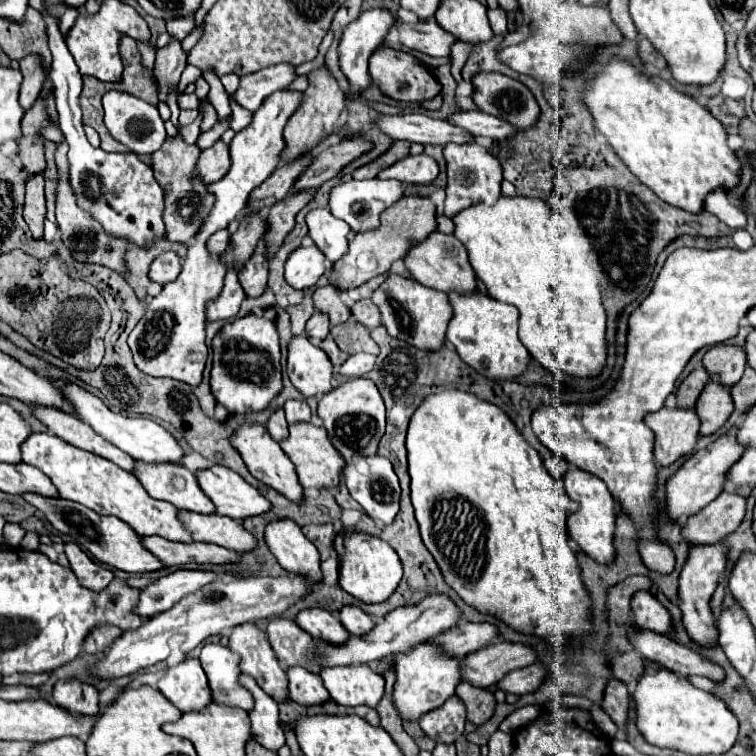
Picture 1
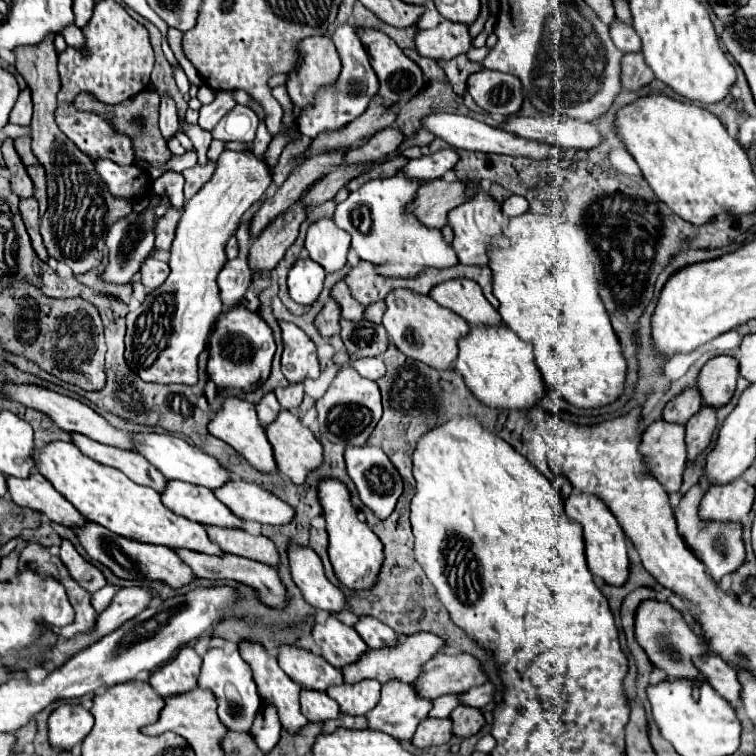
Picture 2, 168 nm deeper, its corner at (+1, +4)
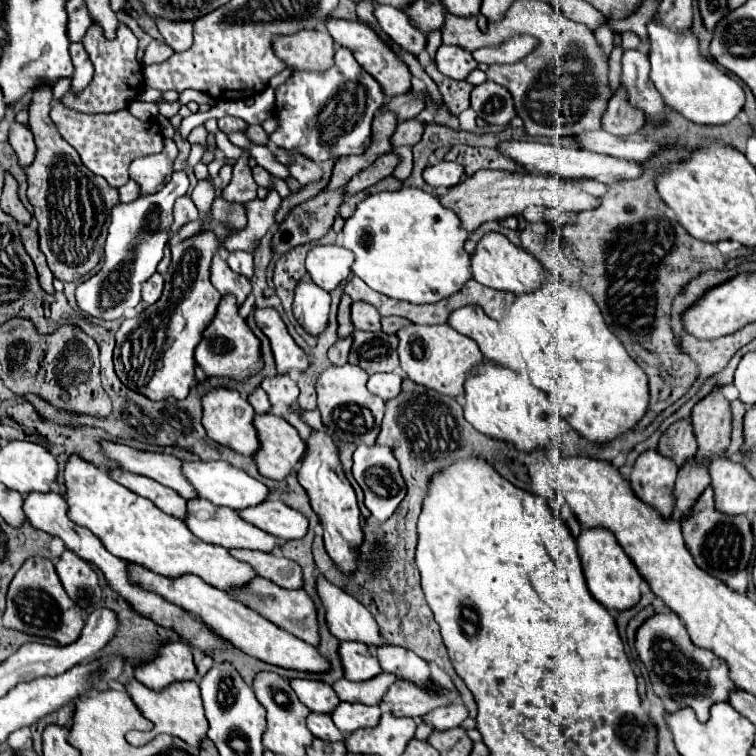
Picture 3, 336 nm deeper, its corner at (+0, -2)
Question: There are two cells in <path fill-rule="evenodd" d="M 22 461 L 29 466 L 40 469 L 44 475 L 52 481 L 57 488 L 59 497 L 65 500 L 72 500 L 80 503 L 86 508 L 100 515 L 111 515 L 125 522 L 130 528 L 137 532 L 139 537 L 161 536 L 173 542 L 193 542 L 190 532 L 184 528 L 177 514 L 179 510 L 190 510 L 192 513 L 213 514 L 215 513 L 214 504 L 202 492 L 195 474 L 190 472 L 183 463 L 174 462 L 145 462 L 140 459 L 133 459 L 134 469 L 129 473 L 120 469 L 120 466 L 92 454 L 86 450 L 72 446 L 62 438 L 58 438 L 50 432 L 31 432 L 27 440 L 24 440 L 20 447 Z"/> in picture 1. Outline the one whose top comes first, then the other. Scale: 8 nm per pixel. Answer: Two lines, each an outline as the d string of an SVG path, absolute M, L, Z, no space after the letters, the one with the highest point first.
M31 432L20 447L22 461L40 469L57 488L59 497L80 503L100 515L111 515L125 522L139 537L161 536L173 542L193 542L190 532L177 517L178 510L169 502L152 498L133 474L120 466L72 446L50 432Z
M133 459L134 469L131 474L141 482L146 492L156 498L156 500L163 500L169 502L172 506L179 510L190 510L192 513L199 514L213 514L215 513L214 504L202 492L198 481L196 481L195 474L190 472L183 463L174 462L145 462L140 459Z

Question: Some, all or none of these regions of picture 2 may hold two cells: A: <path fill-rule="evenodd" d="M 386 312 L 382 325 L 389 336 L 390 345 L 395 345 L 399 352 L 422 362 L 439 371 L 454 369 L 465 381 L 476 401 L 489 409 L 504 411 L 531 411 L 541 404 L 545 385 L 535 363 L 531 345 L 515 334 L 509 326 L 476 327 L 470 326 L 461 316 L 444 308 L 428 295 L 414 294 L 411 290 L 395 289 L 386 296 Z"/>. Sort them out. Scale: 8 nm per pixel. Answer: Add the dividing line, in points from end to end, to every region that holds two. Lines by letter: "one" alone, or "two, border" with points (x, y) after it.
A: two, border (470, 326), (467, 333), (458, 342), (454, 368)

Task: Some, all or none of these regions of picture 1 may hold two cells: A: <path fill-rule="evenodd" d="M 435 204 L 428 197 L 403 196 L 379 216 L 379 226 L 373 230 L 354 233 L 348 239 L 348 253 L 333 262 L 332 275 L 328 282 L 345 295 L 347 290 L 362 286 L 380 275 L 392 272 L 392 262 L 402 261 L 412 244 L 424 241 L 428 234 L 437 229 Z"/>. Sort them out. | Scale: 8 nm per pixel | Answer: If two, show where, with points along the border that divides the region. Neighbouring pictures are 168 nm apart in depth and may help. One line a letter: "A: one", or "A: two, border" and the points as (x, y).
A: one

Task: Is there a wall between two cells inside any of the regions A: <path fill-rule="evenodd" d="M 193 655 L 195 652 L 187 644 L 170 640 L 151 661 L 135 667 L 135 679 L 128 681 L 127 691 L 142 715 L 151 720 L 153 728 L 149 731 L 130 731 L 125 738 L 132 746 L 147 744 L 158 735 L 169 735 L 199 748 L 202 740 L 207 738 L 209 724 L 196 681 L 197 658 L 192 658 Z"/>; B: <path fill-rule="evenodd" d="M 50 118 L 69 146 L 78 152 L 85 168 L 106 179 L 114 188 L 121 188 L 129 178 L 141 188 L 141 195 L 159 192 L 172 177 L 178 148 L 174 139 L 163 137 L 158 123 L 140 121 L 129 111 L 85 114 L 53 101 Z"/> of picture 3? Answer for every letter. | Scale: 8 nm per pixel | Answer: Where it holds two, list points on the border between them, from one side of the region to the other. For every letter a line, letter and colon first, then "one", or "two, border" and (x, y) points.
A: two, border (134, 679), (137, 679), (154, 691), (165, 690), (175, 682), (189, 679), (195, 680)
B: two, border (163, 137), (162, 147), (159, 151), (138, 157), (129, 165), (129, 177)

